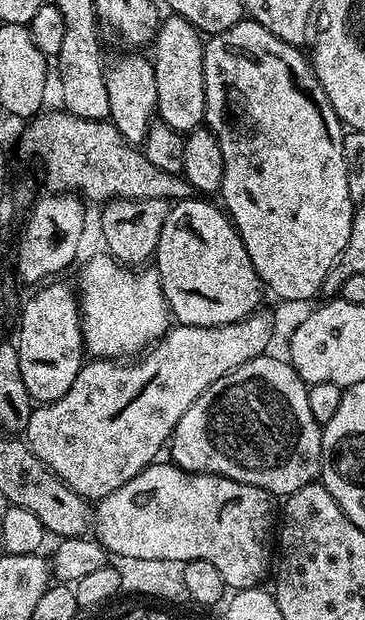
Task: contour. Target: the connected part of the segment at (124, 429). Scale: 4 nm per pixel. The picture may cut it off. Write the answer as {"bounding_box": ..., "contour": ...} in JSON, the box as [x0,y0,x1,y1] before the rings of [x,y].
{"bounding_box":[23,311,273,503],"contour":[[[254,311],[239,321],[215,327],[174,324],[158,340],[161,342],[140,358],[142,361],[134,369],[125,365],[129,363],[114,363],[109,359],[93,359],[82,364],[67,395],[63,395],[58,401],[42,404],[30,412],[23,434],[25,444],[53,476],[80,497],[96,503],[102,497],[111,495],[111,491],[123,487],[123,483],[135,479],[135,475],[158,460],[157,452],[164,445],[166,448],[167,442],[172,438],[173,428],[177,426],[179,419],[183,419],[187,407],[191,407],[191,403],[195,403],[195,399],[203,395],[208,385],[215,383],[215,379],[224,377],[230,369],[260,357],[268,350],[265,348],[273,337],[273,321],[261,312]]]}

